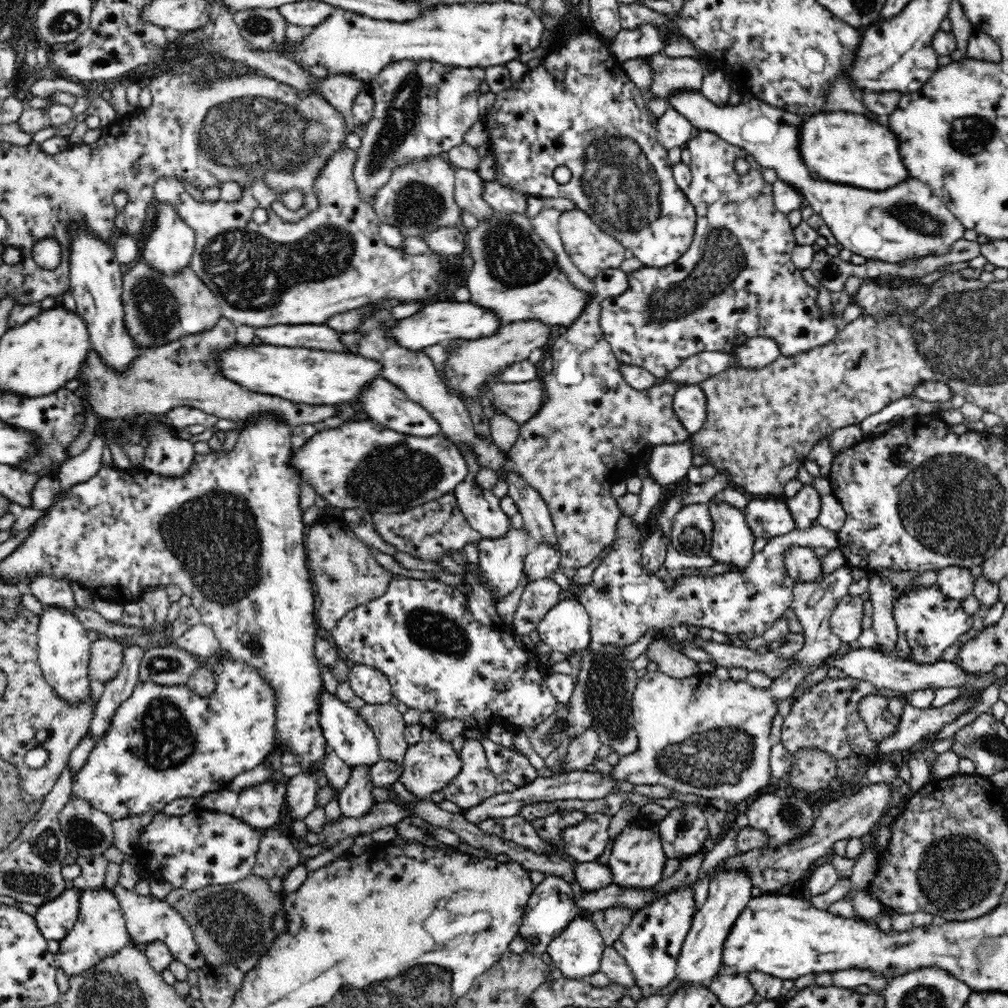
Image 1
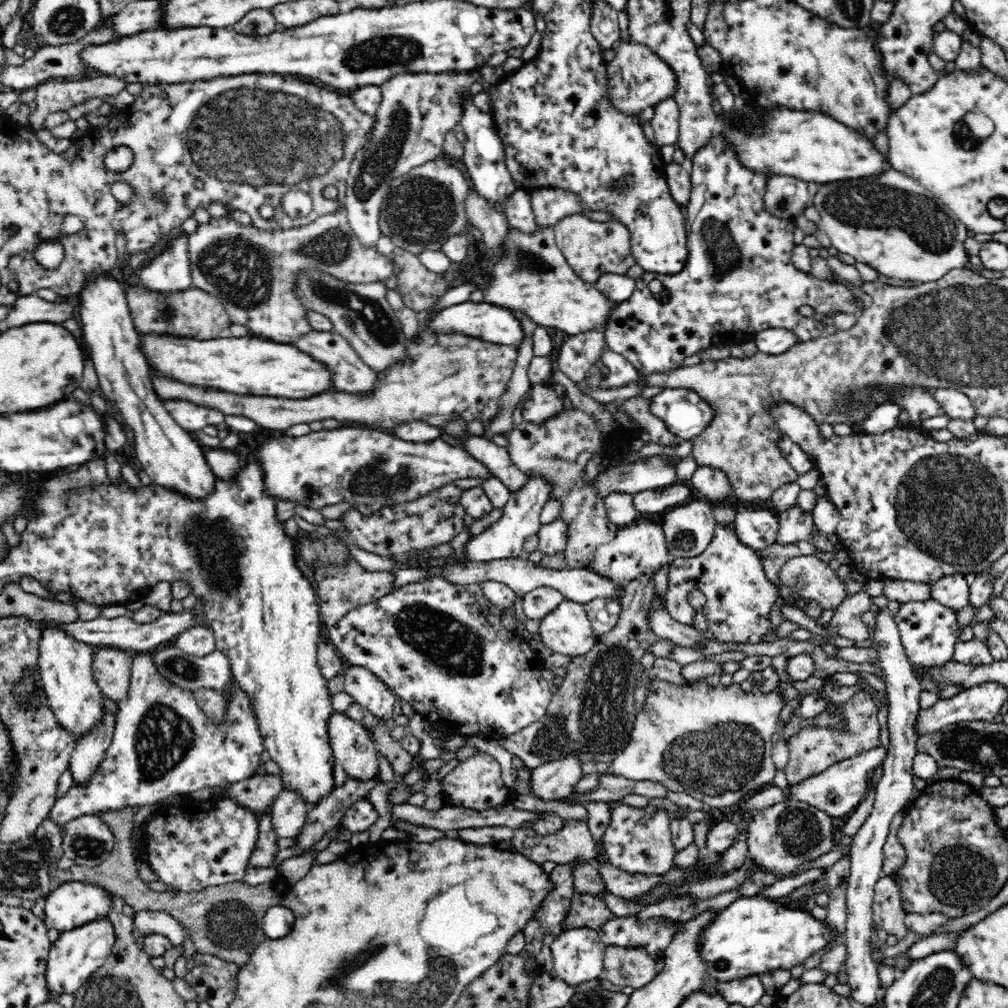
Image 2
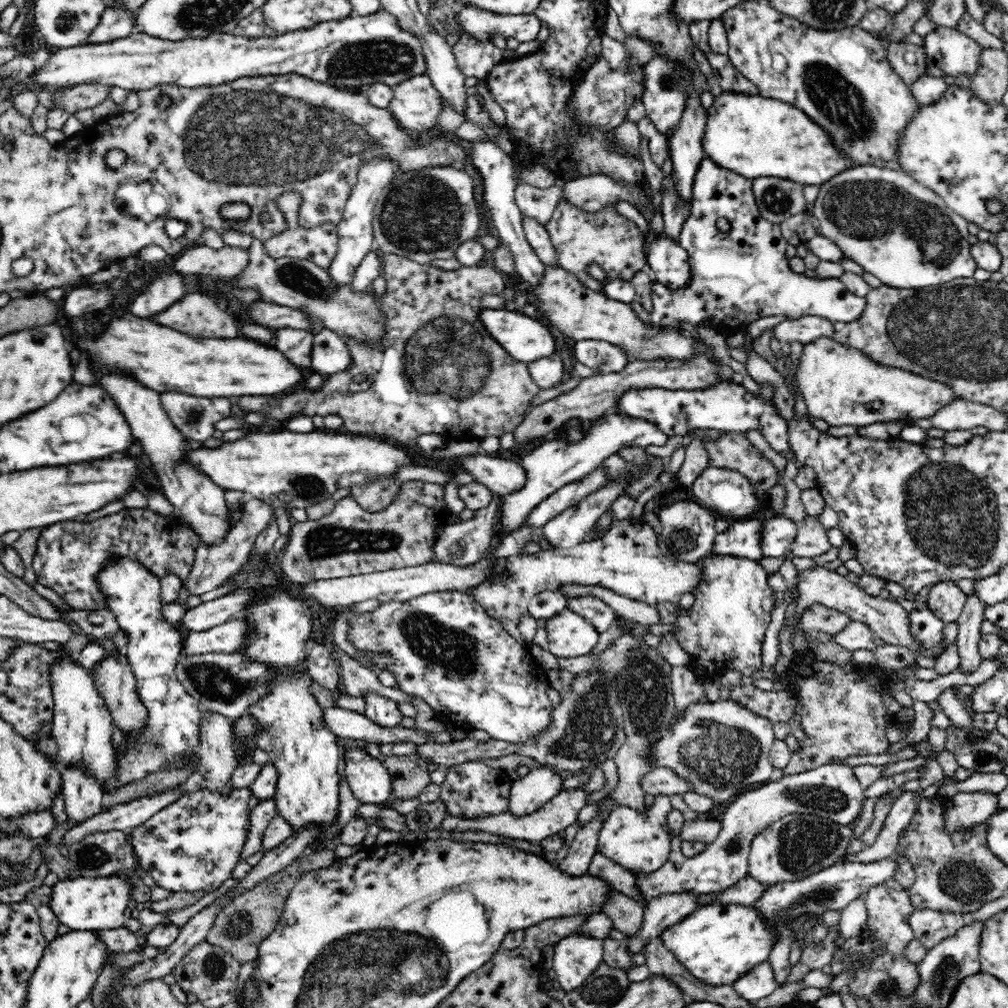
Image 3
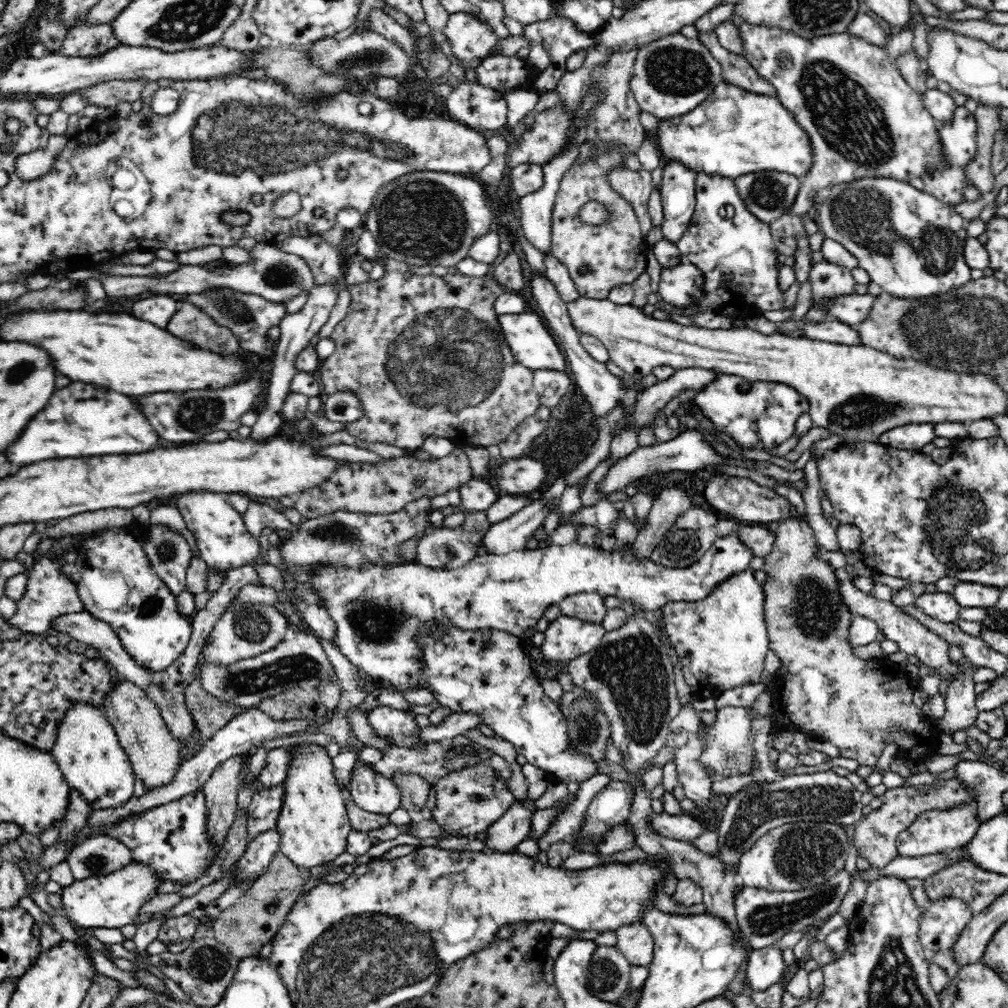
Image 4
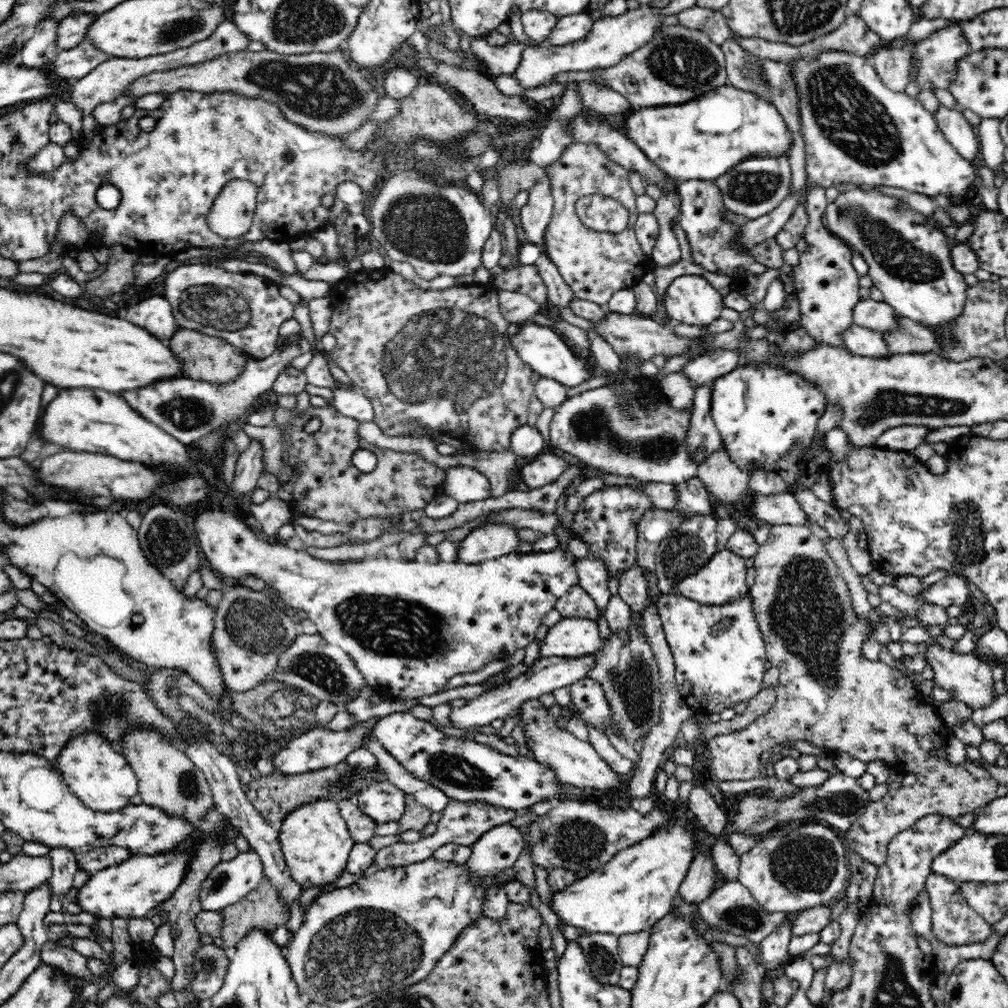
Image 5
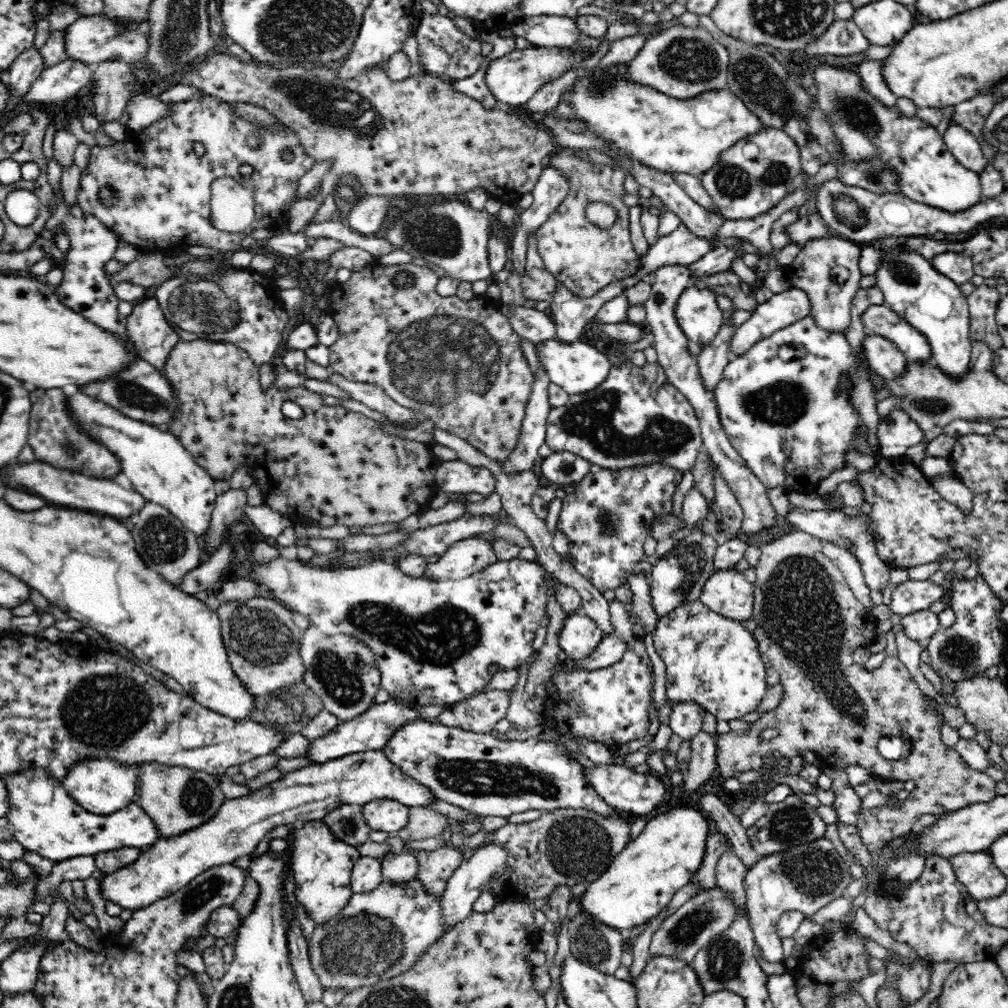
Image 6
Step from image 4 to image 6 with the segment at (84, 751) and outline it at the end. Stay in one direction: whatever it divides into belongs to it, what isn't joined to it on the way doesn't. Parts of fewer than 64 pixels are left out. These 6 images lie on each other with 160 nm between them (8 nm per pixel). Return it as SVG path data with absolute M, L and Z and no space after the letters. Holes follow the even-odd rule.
M88 759L76 763L62 781L68 795L84 810L105 817L134 802L138 771L106 759Z

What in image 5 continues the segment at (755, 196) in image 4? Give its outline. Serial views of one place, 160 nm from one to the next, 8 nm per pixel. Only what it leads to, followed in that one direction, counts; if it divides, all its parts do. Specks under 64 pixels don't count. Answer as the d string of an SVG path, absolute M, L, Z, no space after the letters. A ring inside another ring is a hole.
M786 154L780 156L750 156L732 166L728 172L713 179L722 196L725 209L742 214L749 219L757 219L776 209L791 190L791 164Z

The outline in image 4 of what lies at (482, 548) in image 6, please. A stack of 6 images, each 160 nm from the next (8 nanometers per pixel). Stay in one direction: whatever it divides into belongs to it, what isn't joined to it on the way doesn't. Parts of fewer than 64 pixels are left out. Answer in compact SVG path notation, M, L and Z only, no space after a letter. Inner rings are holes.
M532 500L530 504L508 518L490 524L488 532L486 532L486 535L483 535L483 538L481 539L481 546L486 547L488 550L487 554L494 554L495 556L509 554L514 550L518 551L527 549L527 539L533 537L535 530L540 528L543 524L546 512L549 512L548 506L540 503L540 501Z

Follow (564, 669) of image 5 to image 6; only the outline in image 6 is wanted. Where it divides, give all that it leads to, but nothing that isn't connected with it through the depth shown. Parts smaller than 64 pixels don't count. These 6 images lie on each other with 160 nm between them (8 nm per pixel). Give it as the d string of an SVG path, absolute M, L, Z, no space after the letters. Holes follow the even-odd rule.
M615 634L605 635L597 649L585 659L575 661L579 668L586 670L598 670L598 668L608 668L616 662L620 662L629 644Z

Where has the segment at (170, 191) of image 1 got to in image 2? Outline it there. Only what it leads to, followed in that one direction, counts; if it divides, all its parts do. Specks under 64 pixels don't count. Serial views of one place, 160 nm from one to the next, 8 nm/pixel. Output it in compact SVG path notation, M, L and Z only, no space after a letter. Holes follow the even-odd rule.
M346 209L337 213L321 216L304 227L290 227L284 230L263 231L254 225L250 228L240 227L228 213L225 217L212 219L208 225L199 226L187 236L190 276L194 287L214 295L227 310L233 324L246 326L251 335L263 337L277 343L294 345L295 342L310 331L306 319L306 307L296 299L296 282L292 274L304 268L317 268L328 272L343 282L380 282L390 284L396 267L392 259L386 259L376 251L376 247L364 248L354 237L348 225Z

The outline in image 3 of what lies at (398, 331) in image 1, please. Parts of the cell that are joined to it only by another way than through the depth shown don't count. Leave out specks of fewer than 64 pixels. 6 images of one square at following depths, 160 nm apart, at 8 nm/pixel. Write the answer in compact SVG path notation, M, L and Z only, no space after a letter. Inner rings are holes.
M483 309L479 317L489 335L495 338L512 358L528 364L554 355L554 337L548 330L548 324L541 317L534 318L520 311L510 311L509 309Z

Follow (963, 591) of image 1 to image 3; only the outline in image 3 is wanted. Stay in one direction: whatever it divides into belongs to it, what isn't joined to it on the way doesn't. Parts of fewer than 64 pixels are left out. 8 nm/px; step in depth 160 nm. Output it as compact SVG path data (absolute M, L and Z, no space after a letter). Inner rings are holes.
M946 581L932 586L926 605L944 624L955 623L963 611L966 599L967 594L958 589L955 581Z

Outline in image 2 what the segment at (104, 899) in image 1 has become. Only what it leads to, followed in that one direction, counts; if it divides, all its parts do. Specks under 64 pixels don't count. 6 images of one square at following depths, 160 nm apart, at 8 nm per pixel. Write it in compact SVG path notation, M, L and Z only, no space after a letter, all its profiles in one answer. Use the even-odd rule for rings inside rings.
M107 918L94 920L72 931L61 932L50 950L44 974L48 1001L55 1000L59 994L74 996L75 992L90 978L90 975L106 964L115 941L113 925Z

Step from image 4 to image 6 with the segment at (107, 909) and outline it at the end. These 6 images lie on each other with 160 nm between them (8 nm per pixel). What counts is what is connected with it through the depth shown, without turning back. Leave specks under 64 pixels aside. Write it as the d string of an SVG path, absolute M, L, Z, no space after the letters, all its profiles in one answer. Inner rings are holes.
M383 751L357 752L326 760L322 764L309 764L290 771L282 778L244 796L226 798L218 812L208 822L192 830L167 839L159 838L151 847L142 850L136 862L112 874L107 873L104 882L100 883L104 899L116 902L122 909L134 911L145 908L160 898L174 895L180 888L190 884L209 868L234 864L243 856L251 857L260 840L266 836L266 832L270 832L281 824L290 824L296 820L302 820L304 823L317 821L343 804L364 806L367 802L384 799L398 801L411 809L412 807L431 808L431 804L438 798L427 786L404 774L398 766L389 761Z

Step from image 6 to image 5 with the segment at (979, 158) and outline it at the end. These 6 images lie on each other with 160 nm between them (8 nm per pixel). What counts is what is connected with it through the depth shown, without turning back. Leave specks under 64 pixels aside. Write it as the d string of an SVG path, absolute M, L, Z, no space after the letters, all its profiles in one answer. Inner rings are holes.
M944 106L933 114L946 140L962 158L974 163L980 156L979 138L963 113Z

